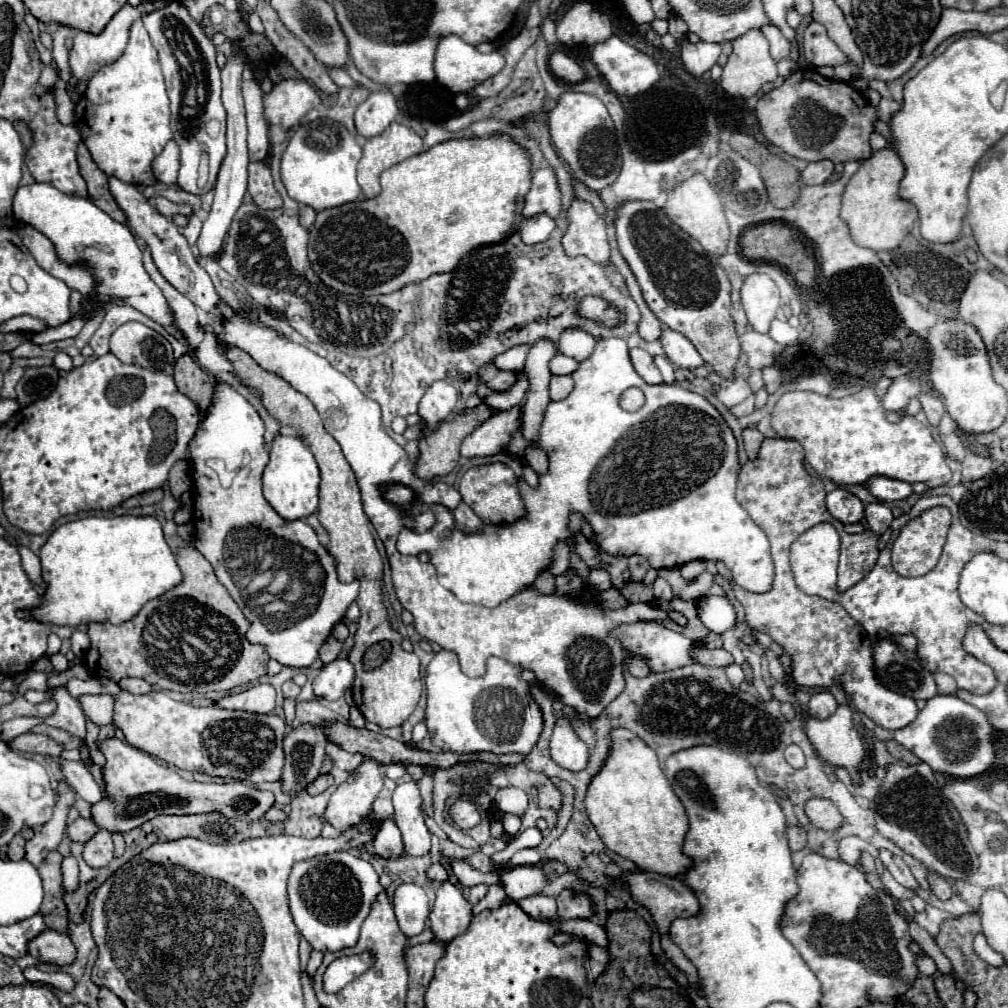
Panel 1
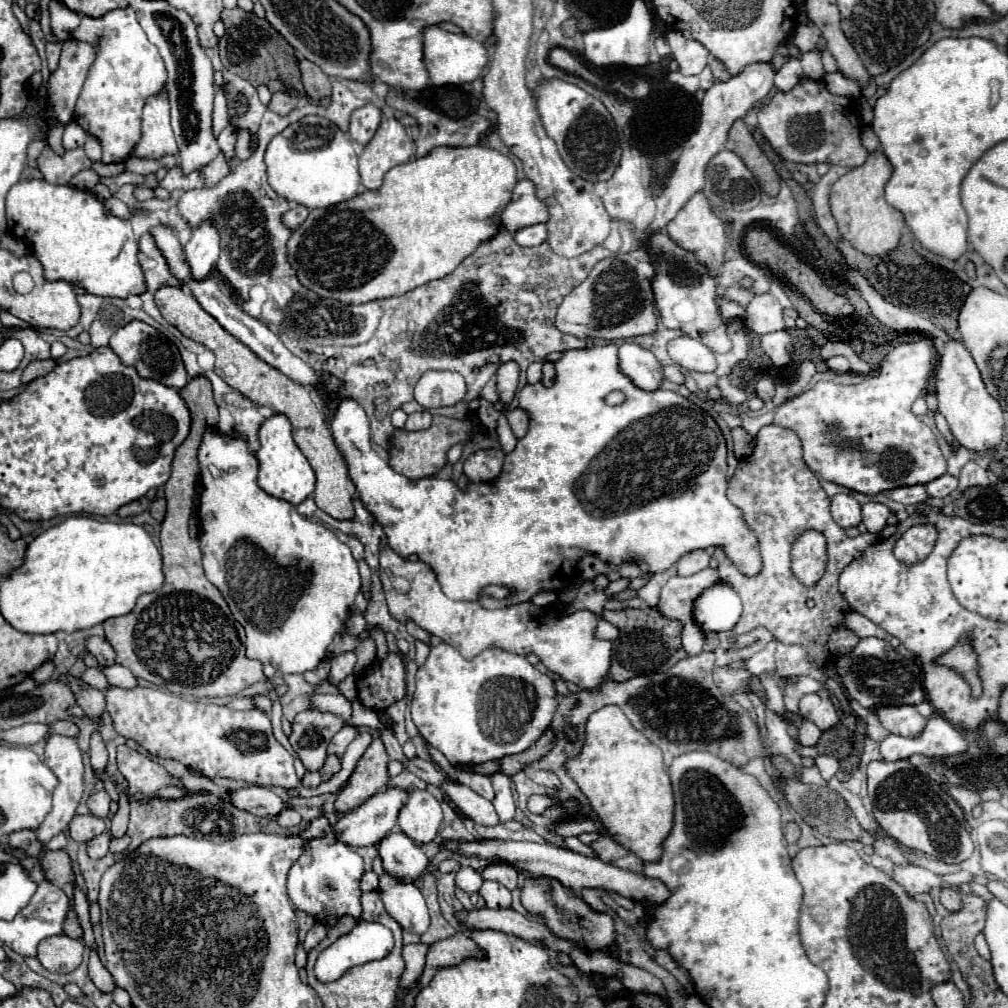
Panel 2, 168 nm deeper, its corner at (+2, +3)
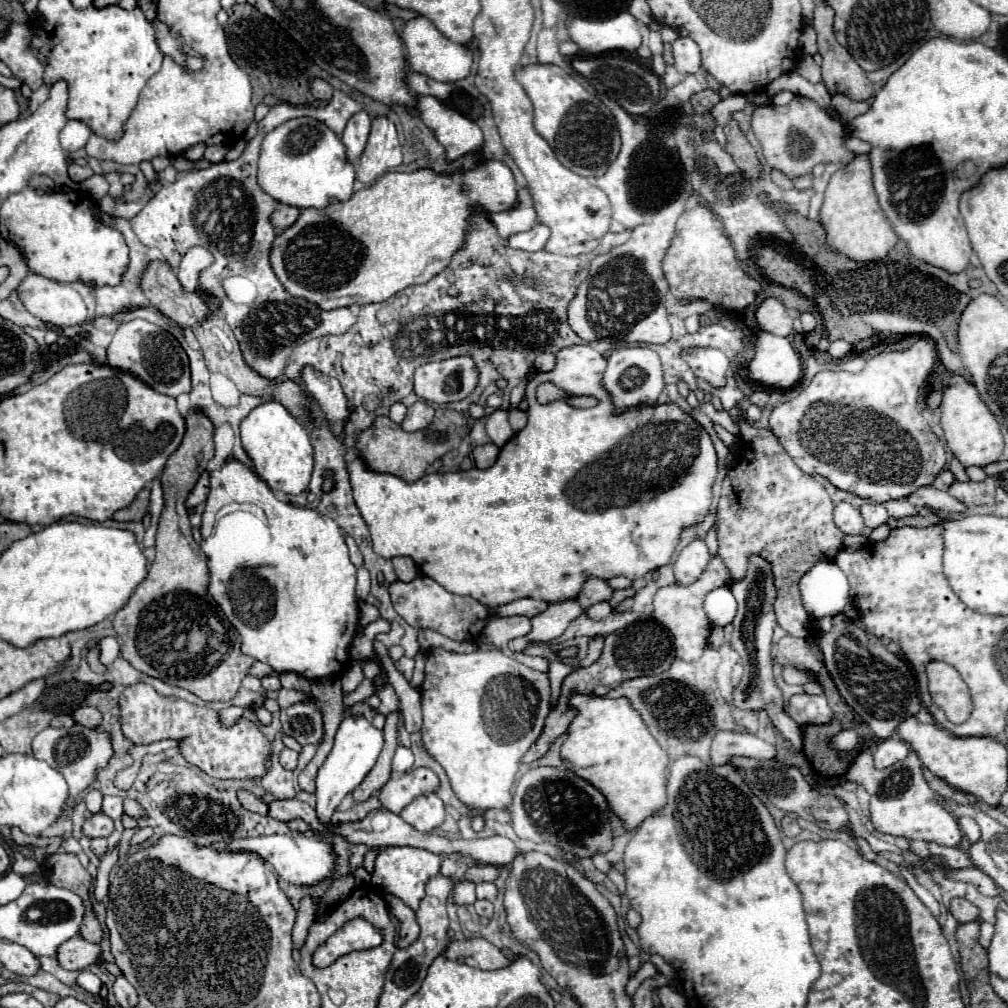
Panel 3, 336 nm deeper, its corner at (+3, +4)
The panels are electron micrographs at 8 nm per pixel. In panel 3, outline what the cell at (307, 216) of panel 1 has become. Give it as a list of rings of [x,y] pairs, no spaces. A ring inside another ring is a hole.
[[[278,206],[274,212],[272,212],[272,226],[280,232],[280,230],[286,230],[288,226],[292,226],[300,216],[300,208],[294,208],[294,206]]]

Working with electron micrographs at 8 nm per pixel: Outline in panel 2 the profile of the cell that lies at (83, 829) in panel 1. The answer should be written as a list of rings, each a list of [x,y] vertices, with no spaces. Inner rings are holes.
[[[75,815],[69,823],[69,835],[75,841],[91,841],[105,831],[105,823],[95,815]]]

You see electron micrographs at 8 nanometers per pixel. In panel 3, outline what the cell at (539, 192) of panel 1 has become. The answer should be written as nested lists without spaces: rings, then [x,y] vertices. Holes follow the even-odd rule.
[[[525,188],[518,190],[518,205],[510,210],[510,212],[500,212],[500,214],[490,214],[488,218],[492,220],[492,224],[496,226],[498,234],[502,238],[510,238],[512,234],[518,232],[526,232],[532,226],[538,224],[538,216],[534,210],[534,204],[529,191]]]

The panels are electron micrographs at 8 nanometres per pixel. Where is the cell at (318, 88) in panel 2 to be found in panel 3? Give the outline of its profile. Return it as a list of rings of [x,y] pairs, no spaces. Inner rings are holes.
[[[314,80],[310,86],[310,92],[318,100],[330,100],[332,98],[332,86],[326,80]]]

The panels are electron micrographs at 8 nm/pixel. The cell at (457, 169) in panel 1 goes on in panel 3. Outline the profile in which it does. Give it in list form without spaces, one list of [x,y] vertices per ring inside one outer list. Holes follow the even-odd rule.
[[[486,160],[474,170],[456,176],[440,176],[432,170],[388,172],[372,186],[354,192],[346,202],[332,198],[332,202],[322,210],[304,208],[300,218],[288,230],[282,230],[272,242],[270,266],[284,290],[320,306],[322,310],[384,302],[408,286],[428,282],[450,264],[450,258],[464,242],[468,218],[476,208],[508,212],[516,202],[518,186],[514,182],[514,174],[498,160]]]

